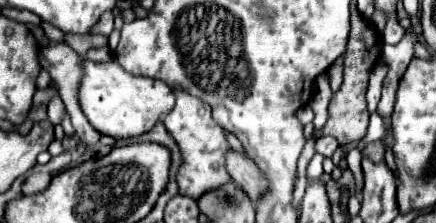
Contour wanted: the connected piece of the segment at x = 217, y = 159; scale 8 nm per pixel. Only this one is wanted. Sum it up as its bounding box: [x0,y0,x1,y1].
[162,91,232,199]

